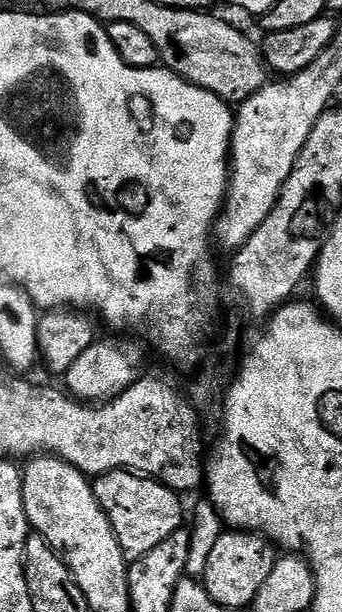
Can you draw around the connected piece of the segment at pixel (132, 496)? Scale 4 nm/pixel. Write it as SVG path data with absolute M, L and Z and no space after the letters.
M116 469L114 473L104 473L96 478L92 487L95 499L103 507L126 558L136 559L147 555L147 551L159 547L163 539L182 528L182 498L152 477Z

